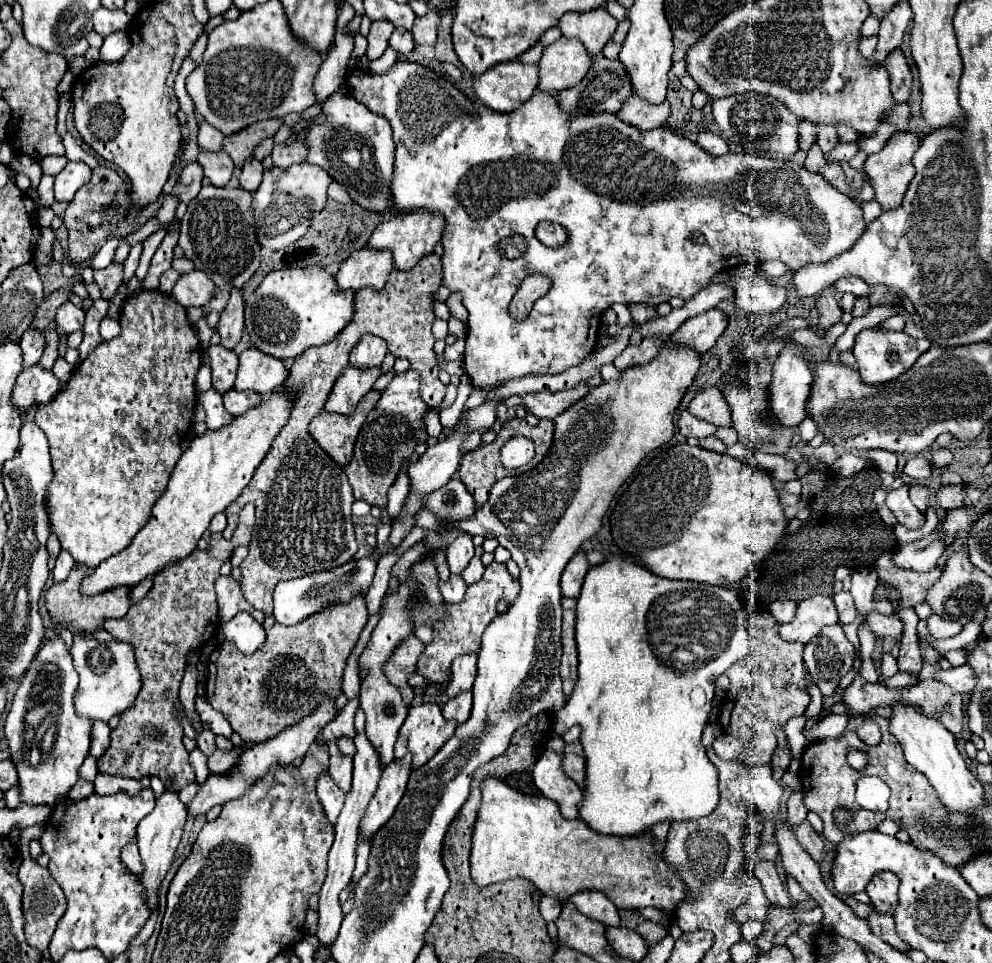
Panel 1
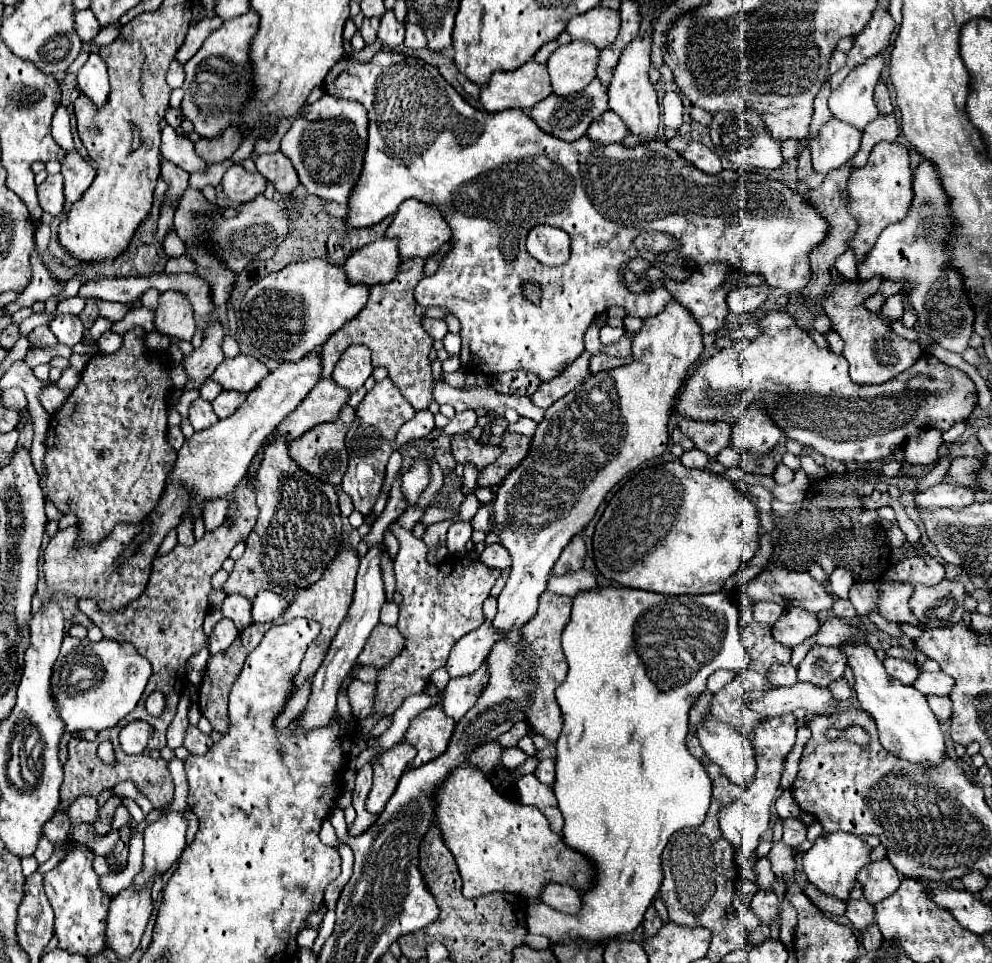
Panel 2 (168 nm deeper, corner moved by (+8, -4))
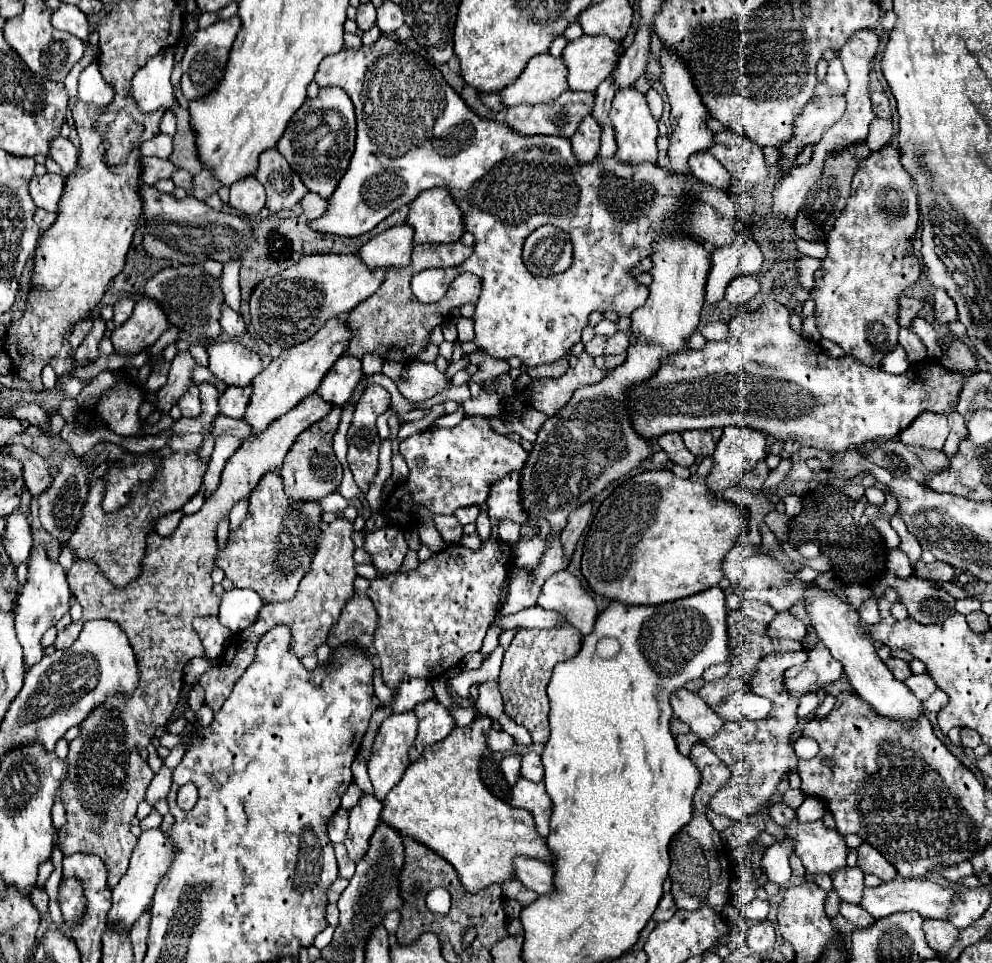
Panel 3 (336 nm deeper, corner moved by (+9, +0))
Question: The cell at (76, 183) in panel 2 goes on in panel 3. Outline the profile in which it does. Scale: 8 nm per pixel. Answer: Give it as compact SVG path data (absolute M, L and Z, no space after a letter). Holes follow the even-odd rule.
M56 137L50 141L50 157L62 167L62 173L68 175L76 169L76 161L78 161L78 151L76 147L70 143L70 139L64 137Z

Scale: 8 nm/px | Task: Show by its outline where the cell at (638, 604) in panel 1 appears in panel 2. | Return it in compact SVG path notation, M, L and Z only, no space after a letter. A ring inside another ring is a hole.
M599 587L599 589L589 589L589 591L579 591L573 597L573 607L571 607L571 617L563 629L563 653L569 663L569 673L567 679L563 681L561 689L555 691L559 707L563 711L563 733L557 739L557 779L555 779L555 795L559 801L559 809L565 819L563 827L563 839L569 845L575 845L575 849L583 853L591 853L595 861L599 861L599 889L595 893L587 893L583 897L583 911L577 915L567 915L561 911L555 911L543 901L537 901L529 905L527 909L527 929L529 933L545 935L549 937L551 943L559 941L569 941L569 939L597 939L597 929L601 933L601 939L597 941L607 941L613 939L621 933L633 931L641 919L653 897L657 895L661 887L661 851L665 849L669 837L689 825L701 825L705 819L705 813L711 803L711 779L705 767L701 765L699 759L695 759L689 749L687 749L687 735L689 735L689 711L697 697L707 689L707 677L719 669L729 669L729 671L741 671L743 667L749 665L749 653L743 647L741 641L741 629L739 629L739 609L737 605L721 591L713 595L661 595L653 591L643 591L643 589L631 589L631 587Z

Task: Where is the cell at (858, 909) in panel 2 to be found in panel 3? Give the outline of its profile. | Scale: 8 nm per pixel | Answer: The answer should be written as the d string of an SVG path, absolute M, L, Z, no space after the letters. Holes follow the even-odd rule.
M842 867L832 875L834 891L848 903L856 903L862 899L864 889L864 873L860 867Z

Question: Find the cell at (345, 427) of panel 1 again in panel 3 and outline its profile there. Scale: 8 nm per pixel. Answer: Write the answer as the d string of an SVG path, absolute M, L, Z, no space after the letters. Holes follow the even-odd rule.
M332 407L330 413L314 423L310 429L298 435L294 445L290 447L288 455L284 457L284 463L280 467L280 477L284 483L284 493L290 501L320 501L328 493L334 493L342 481L342 465L334 455L332 449L332 437L338 429L342 415L342 407Z

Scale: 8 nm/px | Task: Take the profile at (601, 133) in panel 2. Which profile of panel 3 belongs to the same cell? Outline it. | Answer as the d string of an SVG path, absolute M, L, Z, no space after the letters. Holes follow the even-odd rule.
M588 115L580 123L580 127L576 129L576 133L570 137L572 153L574 153L576 161L578 163L590 163L590 161L594 161L594 157L598 153L598 141L600 141L598 123L592 119L592 115Z

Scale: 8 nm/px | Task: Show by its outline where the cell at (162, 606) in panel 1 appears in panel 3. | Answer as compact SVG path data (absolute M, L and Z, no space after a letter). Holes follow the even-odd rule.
M310 395L302 399L294 409L274 419L260 435L254 435L242 443L242 447L230 457L222 471L218 489L206 497L202 509L194 515L184 515L170 537L162 537L150 531L146 537L146 553L142 557L140 575L122 589L116 589L92 561L74 561L68 571L68 583L74 599L82 605L82 619L70 623L64 631L58 631L54 647L68 649L80 635L82 625L90 619L110 619L126 631L132 651L136 655L140 681L130 697L112 695L102 705L90 711L82 721L80 735L70 741L68 751L68 775L62 781L62 801L66 807L66 823L58 831L58 845L64 855L90 853L98 855L108 869L108 887L120 881L128 869L130 853L136 845L136 837L130 833L130 821L136 815L138 803L144 801L146 789L154 777L148 763L138 755L138 749L150 745L156 727L166 725L178 703L184 665L204 655L198 633L194 633L192 621L196 617L218 615L218 597L212 593L212 569L216 545L216 525L230 509L252 493L258 481L268 473L280 469L288 449L296 437L320 421L332 405L318 401Z

